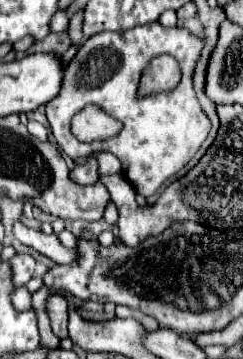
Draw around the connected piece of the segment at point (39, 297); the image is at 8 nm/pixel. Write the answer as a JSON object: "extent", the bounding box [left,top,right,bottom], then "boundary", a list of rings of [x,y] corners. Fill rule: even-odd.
{"extent":[32,286,56,311],"boundary":[[[43,286],[38,291],[36,291],[32,294],[32,308],[35,311],[41,311],[41,305],[43,305],[43,307],[45,307],[45,311],[46,311],[45,301],[47,300],[47,298],[50,295],[53,295],[55,293],[56,292],[53,292],[53,291],[49,290],[47,287]]]}

